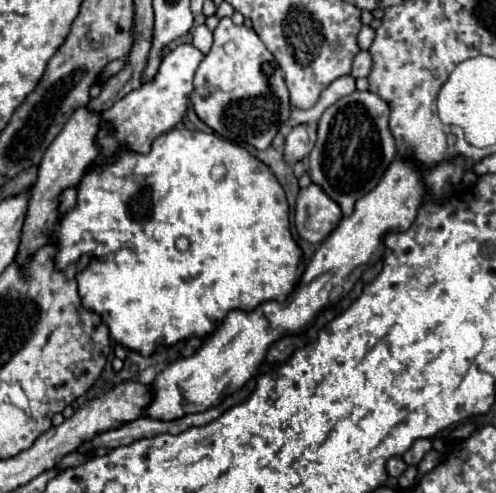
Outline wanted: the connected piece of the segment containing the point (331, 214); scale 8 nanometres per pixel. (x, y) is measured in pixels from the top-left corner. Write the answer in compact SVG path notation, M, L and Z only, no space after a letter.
M311 182L299 190L295 206L295 226L301 238L319 244L329 236L333 226L341 220L341 208L333 202L319 184Z

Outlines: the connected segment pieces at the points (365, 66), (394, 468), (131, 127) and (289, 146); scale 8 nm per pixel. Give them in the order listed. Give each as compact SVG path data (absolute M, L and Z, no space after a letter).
M361 50L361 52L355 56L355 60L353 60L353 72L351 72L351 76L355 76L355 78L367 76L367 74L371 72L371 66L373 66L371 54L369 54L367 50Z
M393 456L393 458L389 458L389 462L387 462L387 472L389 472L389 476L401 476L403 472L405 472L405 468L407 468L407 464L405 464L405 460L401 458L401 456Z
M177 46L163 58L153 82L145 82L141 88L129 92L125 98L117 100L109 110L105 110L101 114L101 130L95 138L99 156L95 158L93 166L115 162L115 158L123 150L147 154L151 150L151 142L159 134L171 130L185 116L189 106L189 94L193 90L193 76L199 62L201 52L195 46Z
M315 124L293 126L289 136L287 136L287 142L285 142L285 160L289 164L297 162L297 160L303 160L311 152L315 136L317 136L317 126Z

